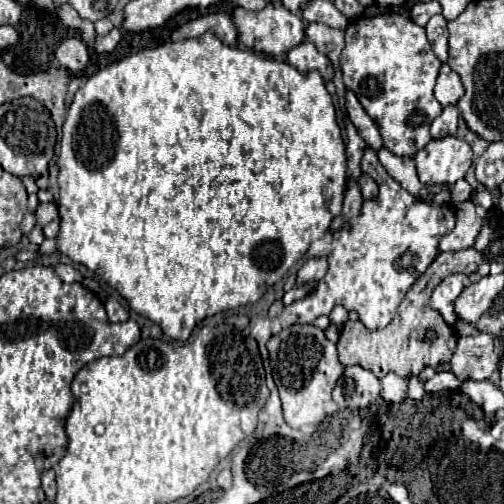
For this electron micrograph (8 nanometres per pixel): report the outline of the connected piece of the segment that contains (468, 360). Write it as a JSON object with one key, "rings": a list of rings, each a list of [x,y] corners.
{"rings":[[[481,332],[477,336],[459,336],[457,350],[451,358],[451,372],[461,380],[487,380],[497,370],[493,336]]]}

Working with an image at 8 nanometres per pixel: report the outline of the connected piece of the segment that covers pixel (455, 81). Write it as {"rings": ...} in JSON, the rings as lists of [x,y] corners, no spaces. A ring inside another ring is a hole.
{"rings":[[[443,64],[437,78],[437,86],[435,86],[435,98],[441,102],[441,106],[449,106],[449,104],[455,106],[463,98],[463,94],[465,90],[463,90],[459,74],[453,72],[449,64]]]}

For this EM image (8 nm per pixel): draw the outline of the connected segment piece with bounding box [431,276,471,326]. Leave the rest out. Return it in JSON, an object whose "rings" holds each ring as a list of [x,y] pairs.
{"rings":[[[449,276],[445,278],[435,290],[433,290],[433,296],[431,296],[431,306],[441,312],[441,316],[445,318],[445,322],[449,326],[453,326],[457,322],[457,314],[453,310],[453,304],[457,300],[457,296],[461,294],[461,290],[465,286],[469,286],[471,280],[467,276]]]}

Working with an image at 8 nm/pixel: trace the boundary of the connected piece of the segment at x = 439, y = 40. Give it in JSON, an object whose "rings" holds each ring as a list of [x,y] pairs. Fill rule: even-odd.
{"rings":[[[435,14],[435,16],[427,22],[425,30],[427,30],[427,38],[429,38],[431,46],[433,46],[435,56],[437,56],[441,62],[447,62],[447,56],[449,56],[449,52],[447,52],[447,50],[449,50],[449,46],[447,46],[447,36],[449,36],[449,32],[447,32],[447,20],[443,18],[443,14]]]}

